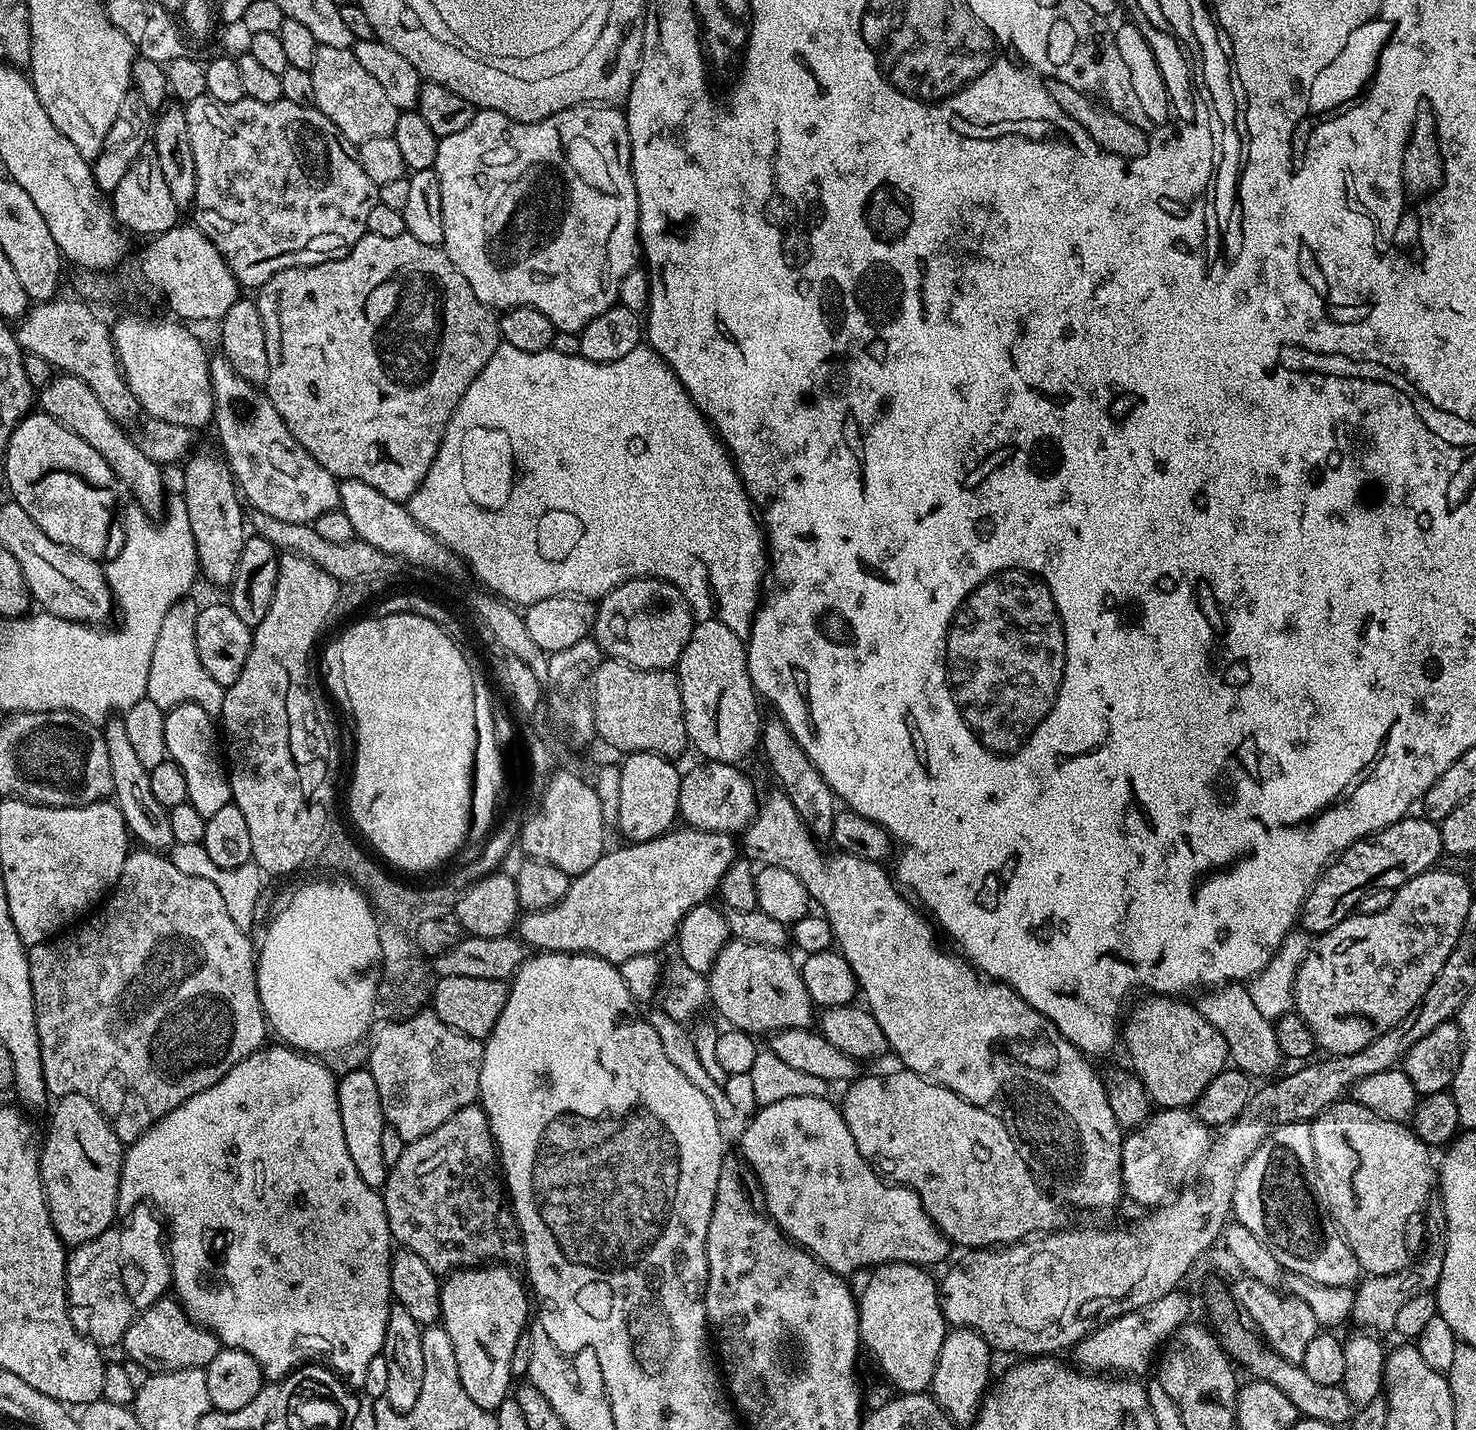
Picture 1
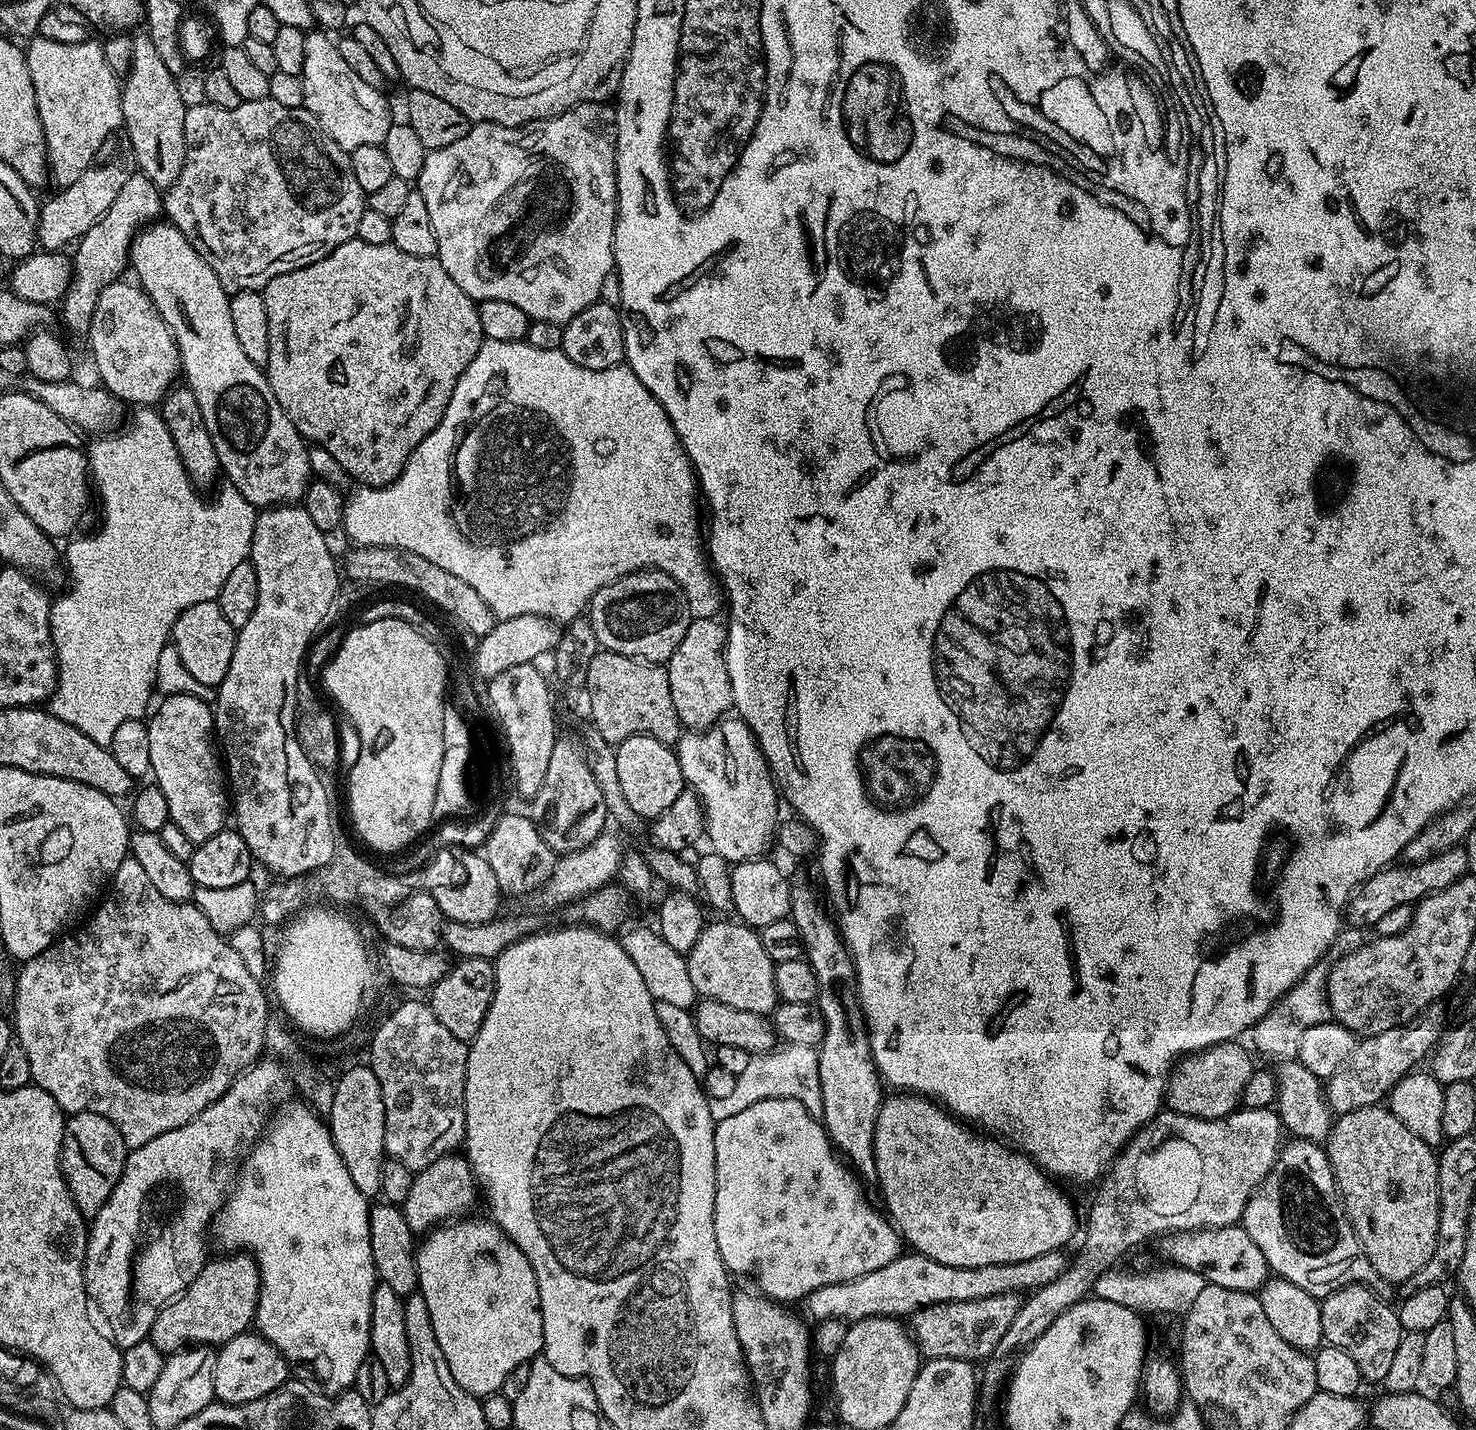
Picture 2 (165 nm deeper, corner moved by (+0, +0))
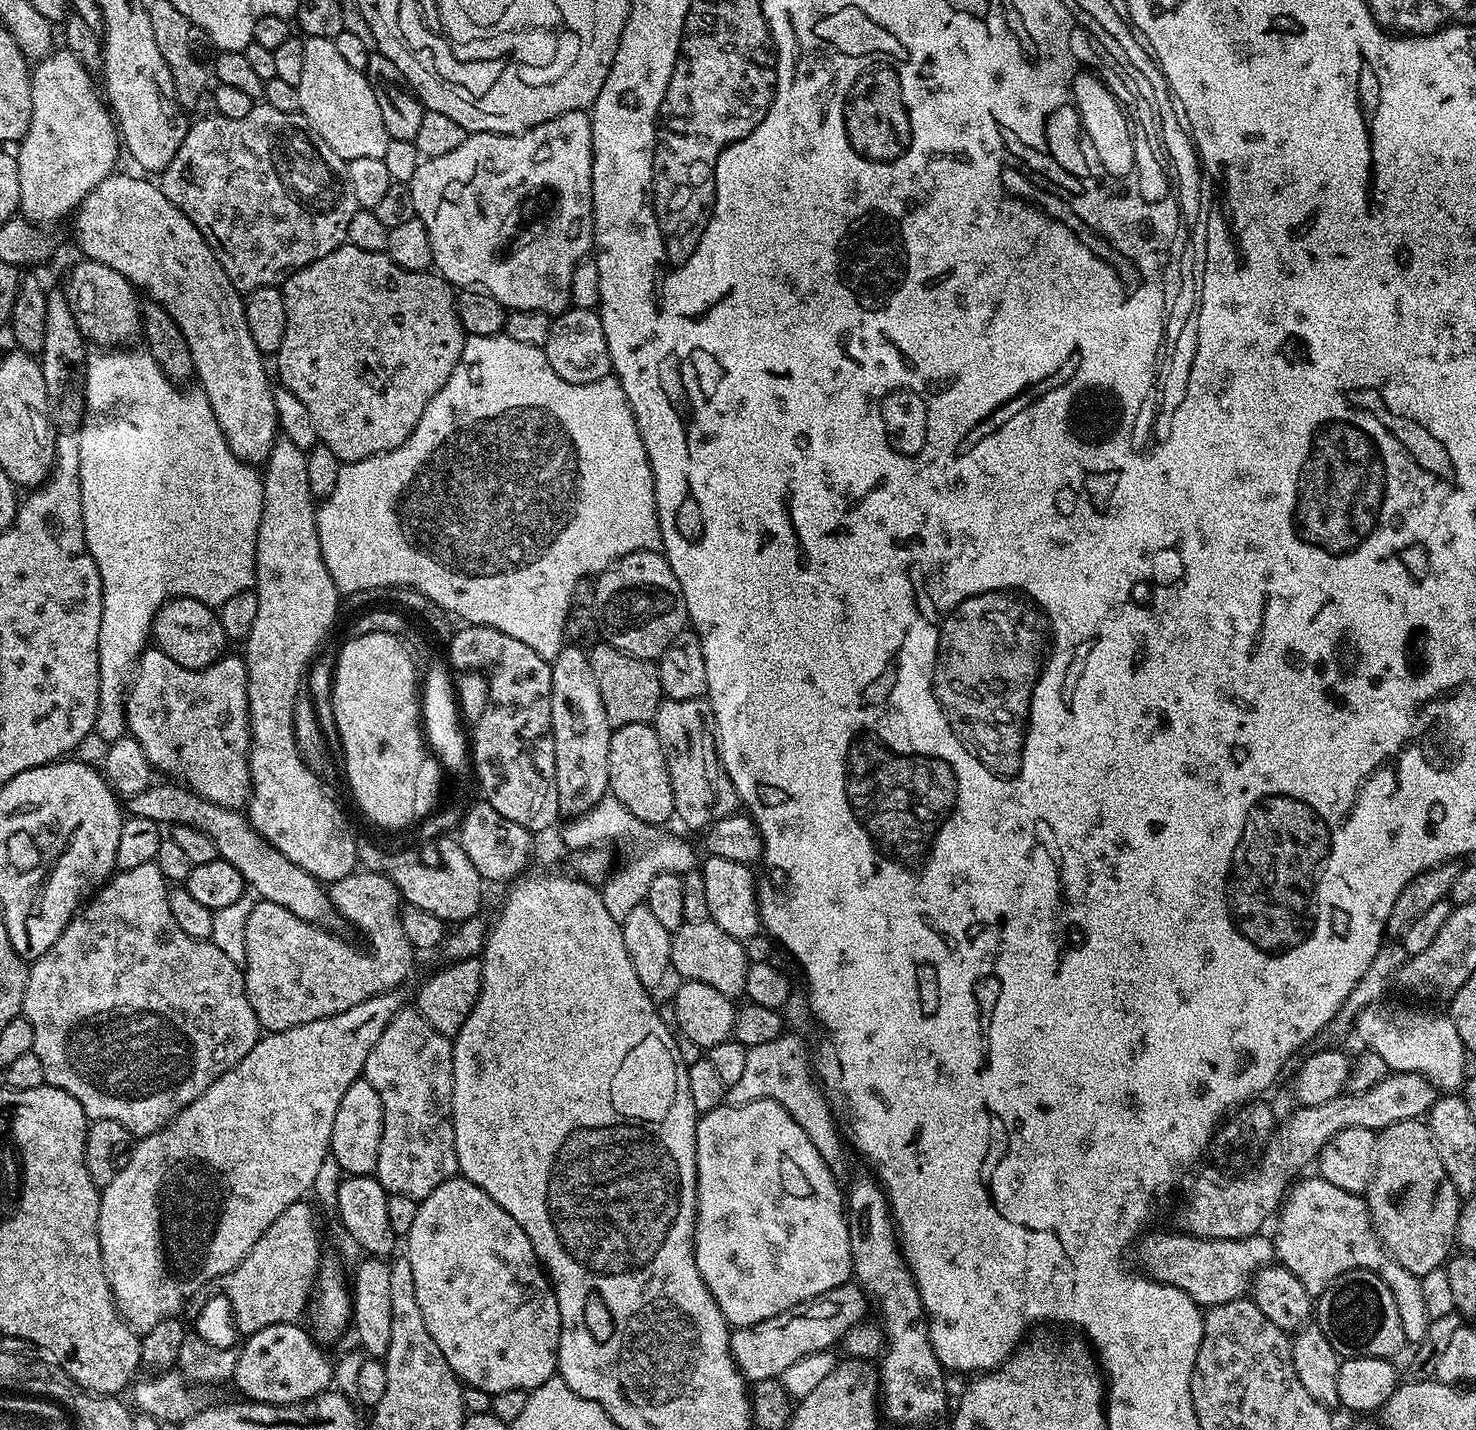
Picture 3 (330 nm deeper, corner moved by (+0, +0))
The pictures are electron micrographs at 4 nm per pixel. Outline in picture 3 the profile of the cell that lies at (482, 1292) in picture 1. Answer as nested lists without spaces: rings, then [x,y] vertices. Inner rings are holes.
[[[459,1174],[442,1182],[442,1186],[434,1186],[434,1190],[430,1190],[430,1194],[426,1194],[426,1198],[418,1203],[418,1215],[414,1218],[414,1226],[410,1226],[406,1244],[408,1244],[406,1255],[414,1273],[414,1294],[418,1294],[418,1306],[422,1306],[422,1318],[426,1321],[426,1330],[430,1330],[430,1338],[434,1338],[438,1350],[442,1350],[442,1358],[450,1362],[450,1370],[454,1370],[454,1374],[459,1376],[465,1385],[493,1394],[502,1390],[522,1390],[529,1393],[533,1388],[542,1386],[542,1382],[551,1380],[557,1375],[560,1315],[552,1281],[534,1254],[534,1246],[530,1246],[530,1238],[526,1238],[526,1230],[522,1230],[522,1226],[518,1226],[518,1222],[514,1222],[514,1218],[510,1218],[510,1214],[506,1214],[506,1210],[502,1210],[502,1206],[498,1206],[498,1202],[494,1202],[490,1194],[486,1194],[486,1190],[474,1186],[474,1182]]]

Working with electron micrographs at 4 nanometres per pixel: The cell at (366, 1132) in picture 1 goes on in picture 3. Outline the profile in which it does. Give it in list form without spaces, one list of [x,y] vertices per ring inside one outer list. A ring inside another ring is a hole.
[[[358,1079],[342,1094],[342,1102],[338,1102],[338,1114],[334,1114],[334,1130],[332,1131],[331,1159],[341,1168],[341,1173],[350,1176],[370,1176],[378,1166],[378,1150],[382,1146],[382,1130],[384,1129],[384,1111],[382,1098],[378,1098],[378,1090],[370,1086],[366,1079]]]

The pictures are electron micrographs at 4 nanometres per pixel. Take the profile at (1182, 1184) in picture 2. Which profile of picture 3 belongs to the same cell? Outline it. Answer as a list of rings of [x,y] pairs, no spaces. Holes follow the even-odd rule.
[[[1392,1072],[1384,1076],[1373,1088],[1365,1092],[1345,1091],[1343,1094],[1330,1098],[1330,1102],[1322,1102],[1318,1106],[1297,1107],[1296,1113],[1288,1121],[1281,1123],[1275,1129],[1274,1135],[1264,1145],[1263,1152],[1259,1153],[1255,1161],[1256,1168],[1249,1167],[1245,1176],[1223,1176],[1220,1172],[1208,1168],[1192,1184],[1188,1192],[1188,1201],[1180,1208],[1176,1220],[1179,1231],[1190,1236],[1202,1238],[1218,1238],[1219,1240],[1244,1240],[1247,1236],[1255,1236],[1261,1231],[1260,1228],[1268,1220],[1268,1215],[1279,1209],[1289,1184],[1299,1168],[1319,1157],[1321,1148],[1331,1136],[1338,1134],[1346,1128],[1370,1128],[1379,1130],[1388,1128],[1394,1122],[1406,1122],[1427,1117],[1432,1109],[1432,1103],[1438,1099],[1438,1089],[1428,1079],[1417,1072]]]

